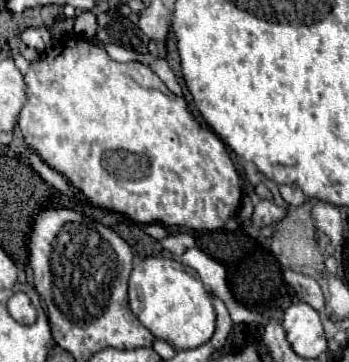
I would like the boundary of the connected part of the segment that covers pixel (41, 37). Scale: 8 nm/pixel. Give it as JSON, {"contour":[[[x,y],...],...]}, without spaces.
{"contour":[[[42,25],[42,27],[30,27],[26,31],[22,31],[22,41],[28,45],[28,47],[34,47],[38,51],[44,51],[50,47],[52,43],[52,37],[50,37],[50,31]]]}

